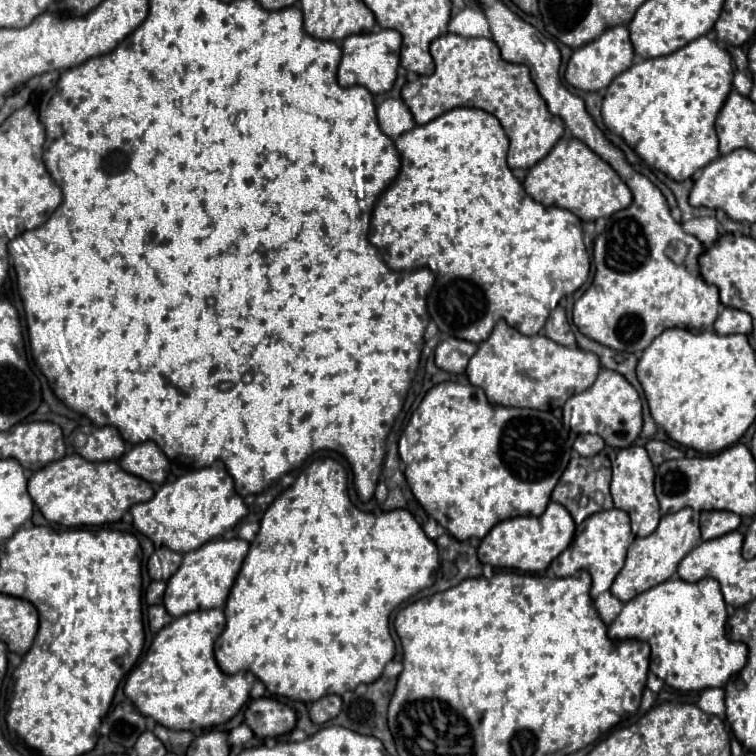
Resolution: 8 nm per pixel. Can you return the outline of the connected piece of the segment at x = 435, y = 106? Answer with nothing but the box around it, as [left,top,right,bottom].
[401,34,563,168]

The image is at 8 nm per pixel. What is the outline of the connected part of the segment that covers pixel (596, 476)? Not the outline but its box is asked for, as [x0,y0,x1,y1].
[551,454,613,524]

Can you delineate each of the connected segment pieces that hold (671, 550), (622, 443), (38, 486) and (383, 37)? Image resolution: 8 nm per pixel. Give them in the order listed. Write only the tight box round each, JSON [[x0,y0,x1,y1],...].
[[611,508,701,602],[563,368,643,448],[27,454,155,528],[337,30,401,94]]

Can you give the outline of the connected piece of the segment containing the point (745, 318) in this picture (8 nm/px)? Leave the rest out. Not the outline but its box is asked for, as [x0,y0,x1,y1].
[715,308,751,334]

